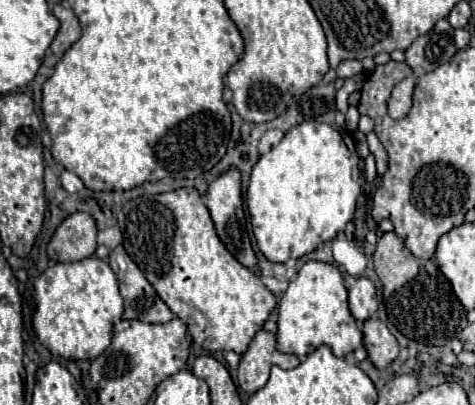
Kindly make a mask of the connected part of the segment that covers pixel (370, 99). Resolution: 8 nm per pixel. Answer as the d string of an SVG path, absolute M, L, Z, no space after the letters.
M390 60L384 66L376 66L376 70L366 78L366 82L362 86L362 98L358 104L360 114L366 114L372 118L372 108L374 110L386 108L390 90L410 74L412 74L412 70L406 66L406 62Z

